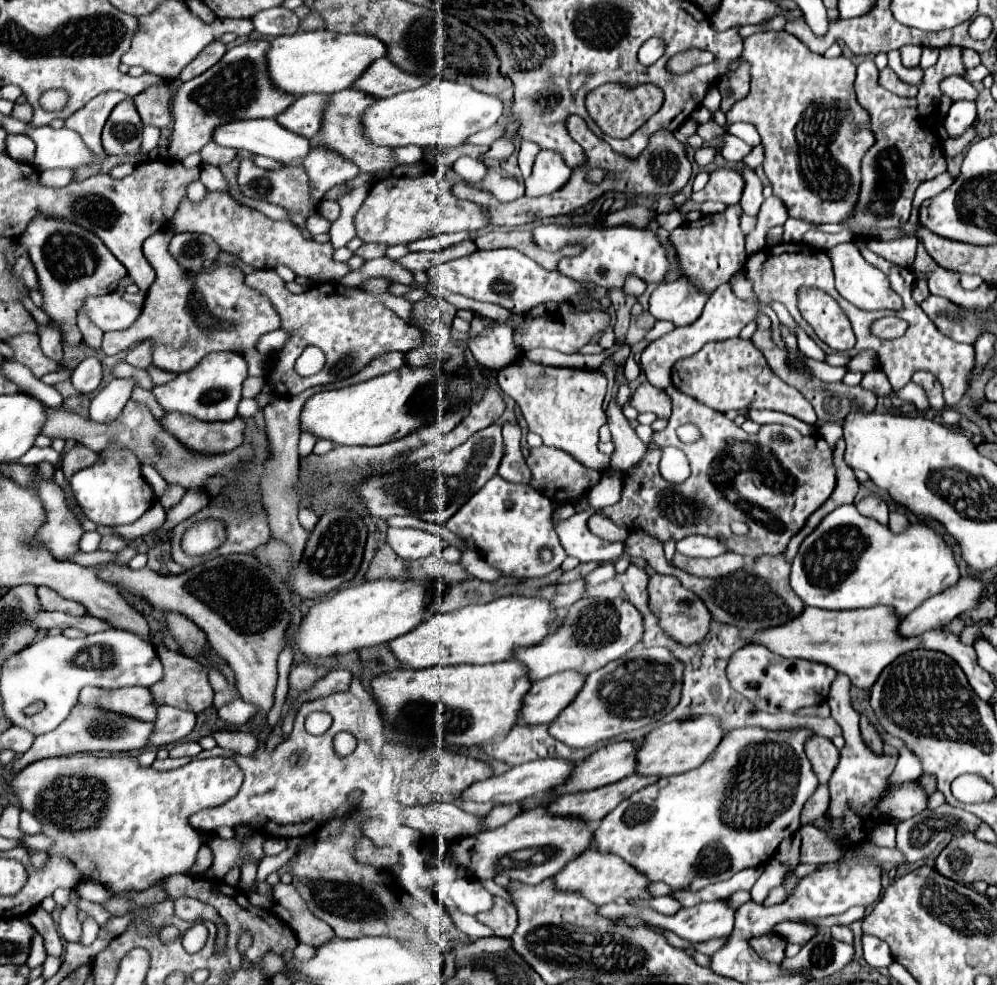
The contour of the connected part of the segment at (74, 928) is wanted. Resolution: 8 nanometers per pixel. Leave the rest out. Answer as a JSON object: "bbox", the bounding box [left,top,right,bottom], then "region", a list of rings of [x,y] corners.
{"bbox":[59,902,81,942],"region":[[[71,902],[63,908],[59,930],[61,930],[61,936],[65,938],[65,942],[79,942],[81,940],[81,922],[77,920],[75,902]]]}

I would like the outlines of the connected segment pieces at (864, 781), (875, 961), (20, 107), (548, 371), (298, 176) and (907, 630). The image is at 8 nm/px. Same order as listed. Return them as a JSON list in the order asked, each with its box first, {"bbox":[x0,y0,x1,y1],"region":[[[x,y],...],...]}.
[{"bbox":[825,674,927,846],"region":[[[837,674],[827,698],[827,704],[831,706],[831,716],[843,728],[845,746],[841,748],[839,764],[829,780],[831,804],[825,816],[831,820],[831,832],[839,838],[843,846],[863,842],[869,836],[869,830],[877,826],[883,820],[883,816],[895,816],[899,820],[907,820],[923,812],[927,806],[927,794],[917,784],[913,782],[905,782],[899,786],[887,784],[887,776],[893,772],[897,756],[887,756],[887,754],[879,756],[865,746],[859,732],[859,714],[855,714],[849,702],[849,688],[851,688],[849,678],[845,674]]]},{"bbox":[863,936,893,968],"region":[[[863,936],[863,956],[873,968],[889,968],[889,964],[893,962],[893,954],[887,942],[875,936]]]},{"bbox":[11,102,33,122],"region":[[[27,102],[25,104],[15,104],[11,116],[13,118],[19,118],[23,122],[31,122],[31,118],[33,118],[33,106],[29,106]]]},{"bbox":[497,358,609,468],"region":[[[523,358],[521,364],[513,362],[499,369],[497,384],[503,390],[503,394],[511,396],[519,404],[529,424],[529,432],[539,434],[543,438],[543,444],[565,450],[589,468],[609,466],[609,456],[601,454],[597,448],[599,428],[607,422],[603,410],[607,378],[601,370],[555,368]]]},{"bbox":[239,160,309,216],"region":[[[241,160],[239,188],[245,196],[279,204],[287,210],[297,210],[309,216],[309,180],[301,166],[285,166],[275,172],[267,172],[255,166],[251,160]]]},{"bbox":[897,578,981,638],"region":[[[961,578],[953,590],[927,598],[921,606],[901,618],[897,632],[903,638],[915,638],[923,632],[947,626],[955,616],[973,608],[981,594],[981,582],[977,578]]]}]

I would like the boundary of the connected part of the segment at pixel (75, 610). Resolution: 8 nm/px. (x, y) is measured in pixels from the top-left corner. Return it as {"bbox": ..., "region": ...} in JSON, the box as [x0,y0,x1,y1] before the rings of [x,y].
{"bbox":[37,586,85,616],"region":[[[47,586],[37,588],[37,598],[39,598],[39,604],[43,610],[61,610],[61,612],[67,612],[71,616],[83,616],[85,614],[85,608],[79,602],[67,600]]]}

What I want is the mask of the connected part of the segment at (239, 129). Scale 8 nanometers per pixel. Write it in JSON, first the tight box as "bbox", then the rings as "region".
{"bbox":[213,118,311,164],"region":[[[257,118],[257,120],[233,120],[227,124],[221,124],[215,128],[213,132],[213,142],[227,146],[227,148],[235,148],[235,150],[249,150],[253,154],[261,154],[261,156],[269,156],[281,164],[289,164],[289,162],[299,162],[305,158],[305,154],[309,154],[311,146],[307,138],[301,138],[289,130],[285,130],[283,126],[279,126],[273,118]]]}

